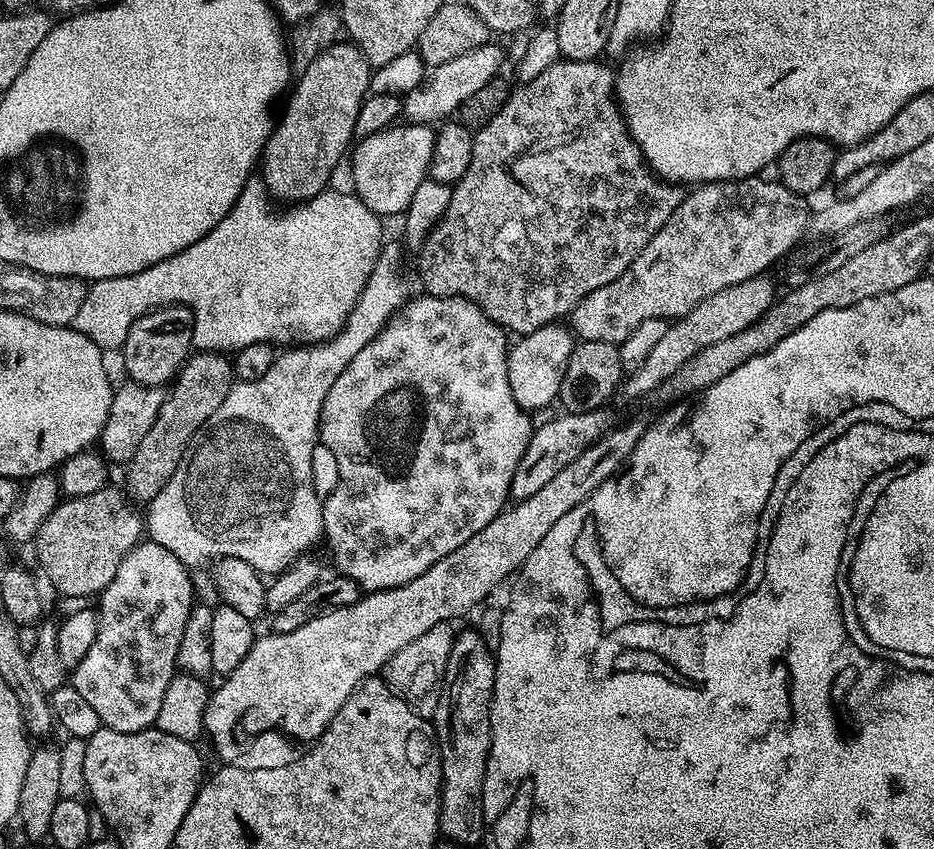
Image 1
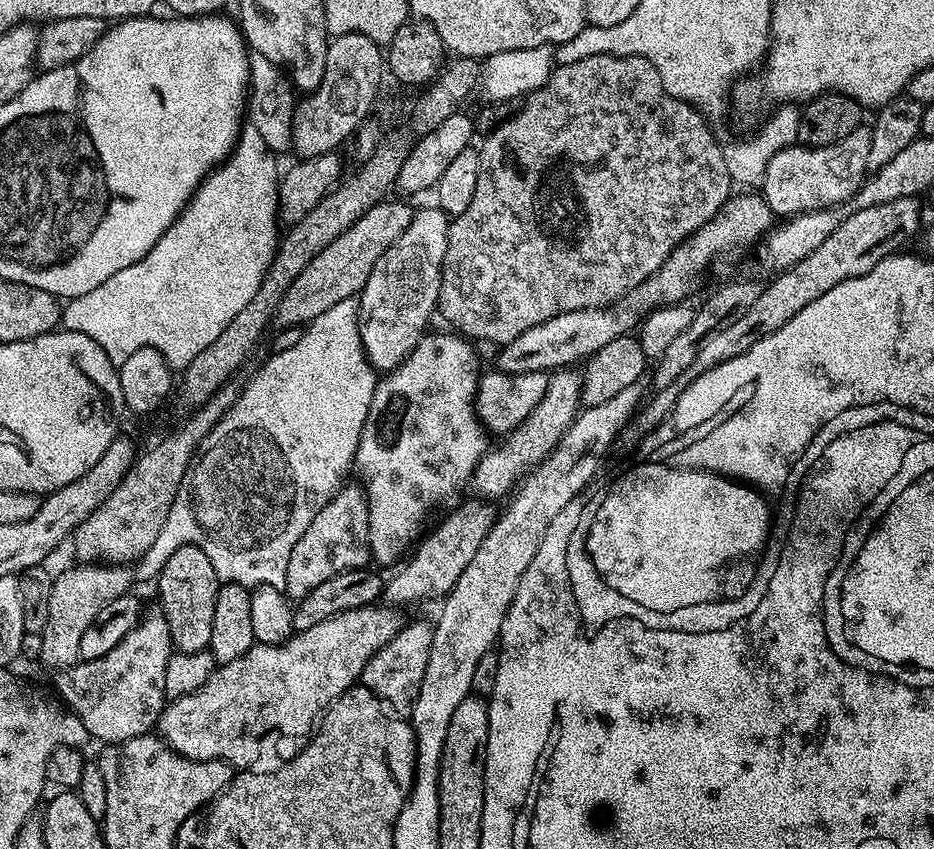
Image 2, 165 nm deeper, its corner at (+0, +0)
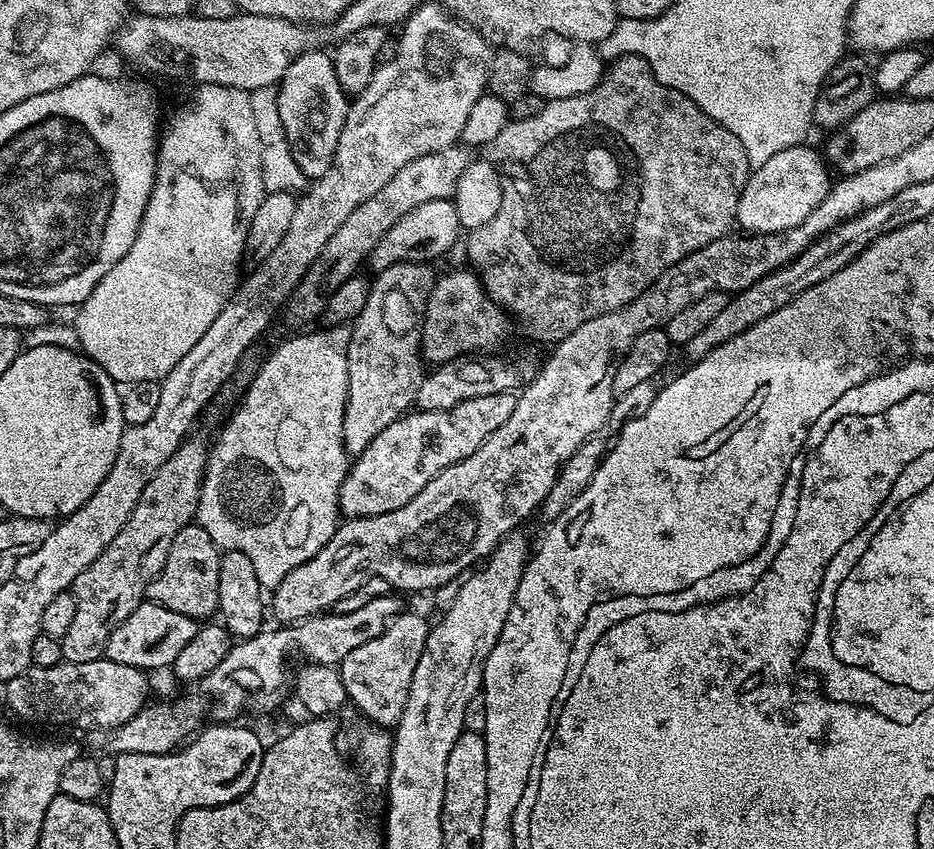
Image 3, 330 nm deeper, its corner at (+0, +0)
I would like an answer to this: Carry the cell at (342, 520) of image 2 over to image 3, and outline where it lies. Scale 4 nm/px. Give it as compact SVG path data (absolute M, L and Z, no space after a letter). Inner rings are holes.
M516 392L486 394L482 398L466 398L450 410L433 412L409 410L394 422L390 422L390 426L386 426L386 430L381 430L378 438L374 438L374 442L370 442L370 446L366 446L366 450L362 450L362 454L355 457L348 473L344 475L344 481L340 487L341 517L390 514L406 506L406 502L410 502L410 498L414 498L414 494L418 494L422 486L426 486L426 482L430 482L439 472L446 470L446 466L454 466L454 462L462 462L462 458L470 458L470 454L474 454L474 450L478 450L478 446L482 446L482 442L486 442L486 438L490 438L490 434L494 434L498 426L504 425L506 418L514 414L516 397Z

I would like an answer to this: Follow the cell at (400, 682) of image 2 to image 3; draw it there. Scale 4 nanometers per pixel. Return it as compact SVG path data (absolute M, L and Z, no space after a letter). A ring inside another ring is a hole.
M401 611L385 632L358 646L358 650L350 650L350 654L346 654L346 658L338 665L351 707L356 707L366 719L372 720L368 722L385 730L395 729L402 718L402 710L406 710L406 698L410 698L410 682L414 682L414 670L418 667L418 658L422 658L429 627L429 621L424 621L418 613Z

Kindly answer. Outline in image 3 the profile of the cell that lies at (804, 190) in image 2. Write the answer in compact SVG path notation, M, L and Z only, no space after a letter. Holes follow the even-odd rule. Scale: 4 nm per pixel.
M807 143L795 144L774 154L774 158L762 162L762 166L751 169L742 198L738 198L735 219L745 233L757 236L790 230L790 226L798 226L798 222L803 222L818 207L818 202L826 198L834 183L833 177L828 177L829 165L817 149L816 153L808 147Z

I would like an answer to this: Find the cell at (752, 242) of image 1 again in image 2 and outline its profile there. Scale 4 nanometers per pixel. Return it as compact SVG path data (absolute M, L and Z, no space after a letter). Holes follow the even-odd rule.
M752 190L743 194L745 196L739 194L729 196L713 220L706 222L706 226L702 226L695 234L683 240L650 279L629 290L615 304L609 304L607 308L570 310L538 326L530 326L526 334L518 334L514 342L503 345L497 351L500 353L496 356L495 367L501 372L526 374L551 373L565 366L579 365L598 350L602 350L606 342L614 342L614 338L629 335L653 308L687 301L692 283L699 278L700 272L706 271L711 266L712 260L718 259L719 256L732 256L735 252L744 252L748 247L749 251L773 228L774 213L763 195Z

